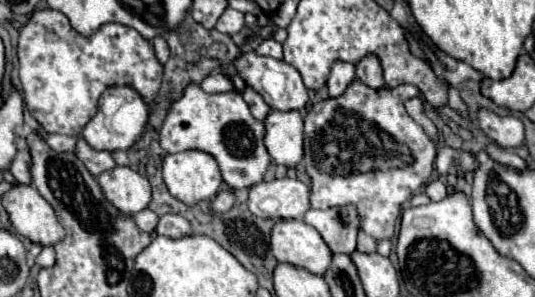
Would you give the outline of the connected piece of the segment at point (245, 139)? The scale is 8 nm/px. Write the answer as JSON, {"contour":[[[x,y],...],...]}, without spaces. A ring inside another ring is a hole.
{"contour":[[[188,84],[182,98],[172,102],[160,128],[160,148],[166,154],[184,150],[202,150],[218,162],[222,180],[228,188],[250,188],[264,178],[270,166],[270,154],[264,146],[266,128],[250,114],[240,92],[206,94],[198,84]]]}

